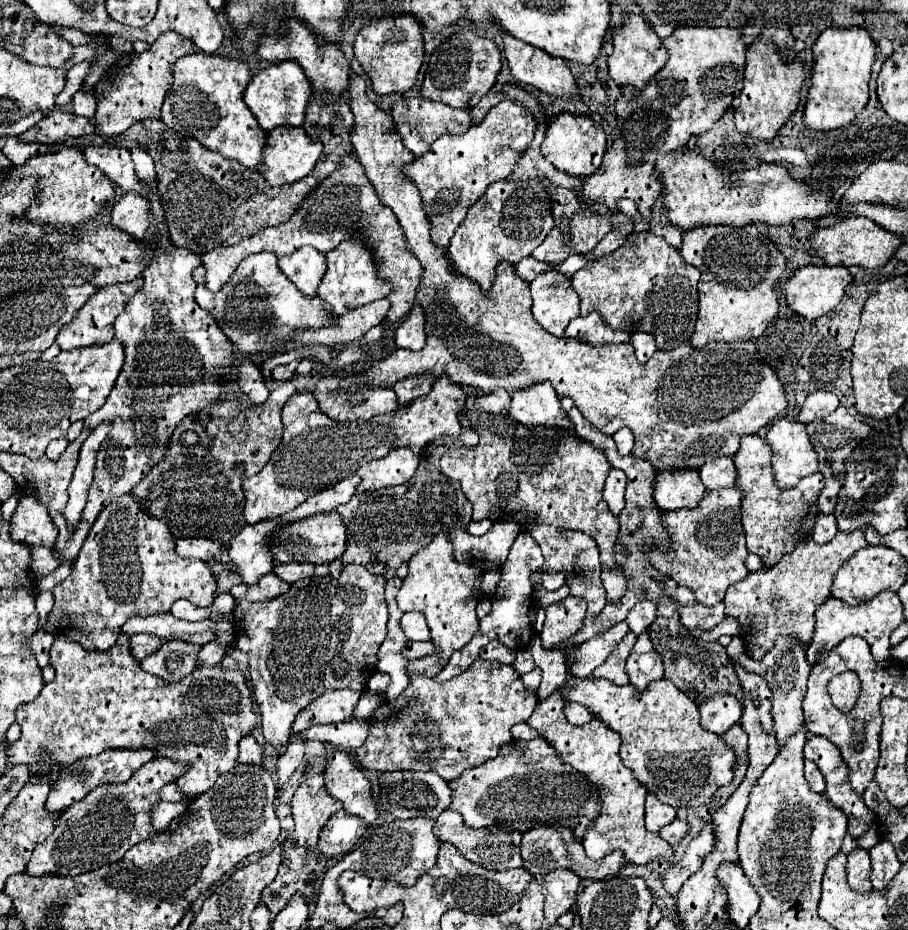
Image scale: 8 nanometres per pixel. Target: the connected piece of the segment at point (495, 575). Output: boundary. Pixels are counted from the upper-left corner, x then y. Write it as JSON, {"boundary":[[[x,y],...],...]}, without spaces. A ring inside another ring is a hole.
{"boundary":[[[488,571],[488,573],[484,573],[484,579],[482,579],[482,593],[486,593],[486,595],[494,593],[498,581],[500,581],[500,571]]]}

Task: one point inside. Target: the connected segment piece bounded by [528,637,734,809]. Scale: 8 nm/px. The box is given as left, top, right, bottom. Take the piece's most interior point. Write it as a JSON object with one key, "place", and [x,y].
{"place":[669,753]}

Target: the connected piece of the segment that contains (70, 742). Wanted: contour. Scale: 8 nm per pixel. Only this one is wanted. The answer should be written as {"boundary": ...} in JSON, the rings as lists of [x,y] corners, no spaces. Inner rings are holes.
{"boundary":[[[56,635],[56,641],[50,649],[50,665],[54,667],[56,671],[56,677],[46,683],[40,691],[40,695],[32,701],[32,703],[24,703],[16,709],[16,723],[24,729],[22,731],[22,737],[14,743],[8,745],[6,749],[6,771],[2,773],[8,773],[12,767],[16,765],[26,765],[30,775],[36,775],[40,771],[40,765],[44,763],[46,769],[58,769],[58,767],[70,767],[76,759],[84,759],[84,757],[90,757],[90,755],[98,755],[106,749],[140,749],[140,747],[146,747],[146,749],[152,749],[156,755],[164,755],[164,757],[170,757],[174,761],[186,761],[190,763],[190,771],[176,779],[176,783],[180,785],[182,793],[186,797],[192,797],[192,795],[200,795],[204,791],[208,791],[216,779],[220,775],[224,775],[226,771],[230,771],[234,765],[236,765],[236,759],[238,759],[238,741],[244,737],[244,735],[250,735],[250,731],[256,727],[256,713],[254,713],[254,703],[252,703],[252,693],[250,693],[250,687],[246,685],[246,681],[240,677],[240,673],[236,669],[228,669],[228,667],[222,667],[222,665],[216,665],[216,667],[202,667],[202,669],[196,669],[192,671],[192,675],[184,677],[180,683],[164,683],[160,677],[154,677],[154,675],[148,675],[142,667],[140,667],[140,661],[132,659],[132,653],[130,653],[130,643],[128,643],[130,635],[120,635],[118,643],[114,647],[110,647],[108,651],[86,651],[80,643],[74,643],[70,639],[66,639],[64,635]]]}

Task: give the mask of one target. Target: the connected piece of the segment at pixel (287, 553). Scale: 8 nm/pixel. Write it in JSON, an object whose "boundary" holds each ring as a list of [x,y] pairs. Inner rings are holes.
{"boundary":[[[336,511],[330,515],[316,515],[306,517],[296,523],[284,525],[280,531],[276,531],[270,539],[270,551],[274,555],[274,563],[332,563],[332,559],[338,559],[344,553],[346,545],[346,527]]]}

